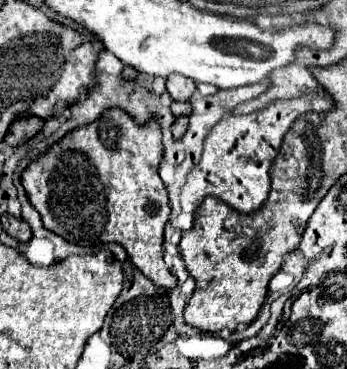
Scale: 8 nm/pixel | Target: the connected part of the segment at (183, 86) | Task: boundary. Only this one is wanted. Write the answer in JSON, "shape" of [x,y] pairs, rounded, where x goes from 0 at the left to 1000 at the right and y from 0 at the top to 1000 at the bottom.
{"shape":[[[490,203],[484,220],[478,220],[478,241],[484,241],[496,268],[536,274],[565,247],[565,230],[553,225],[553,214],[530,214],[524,203]]]}

